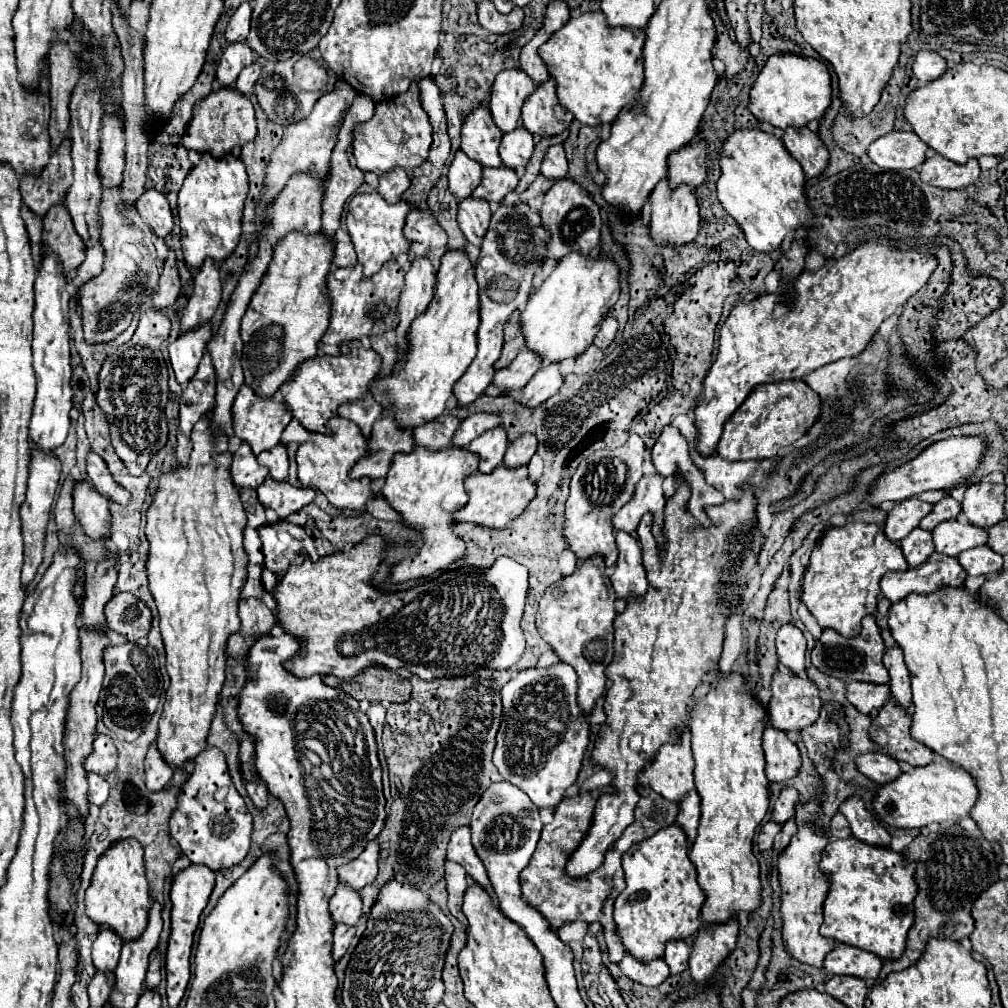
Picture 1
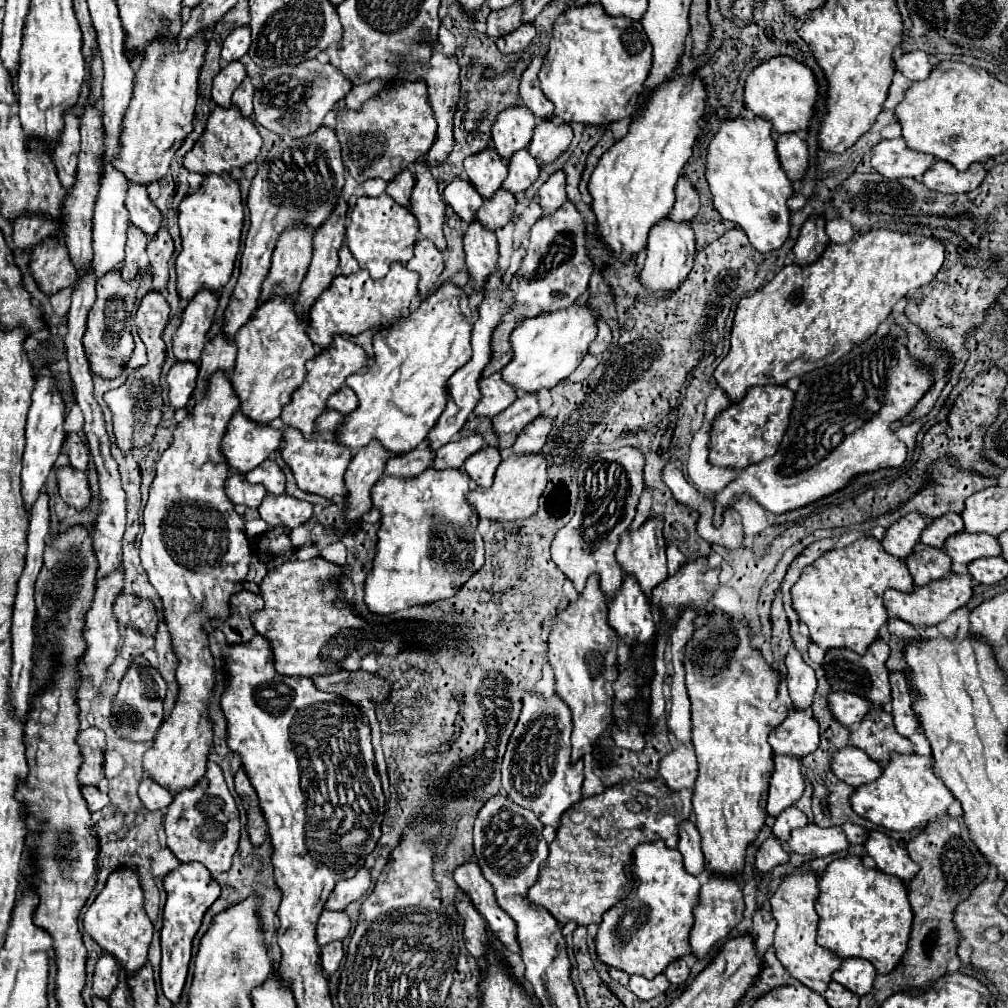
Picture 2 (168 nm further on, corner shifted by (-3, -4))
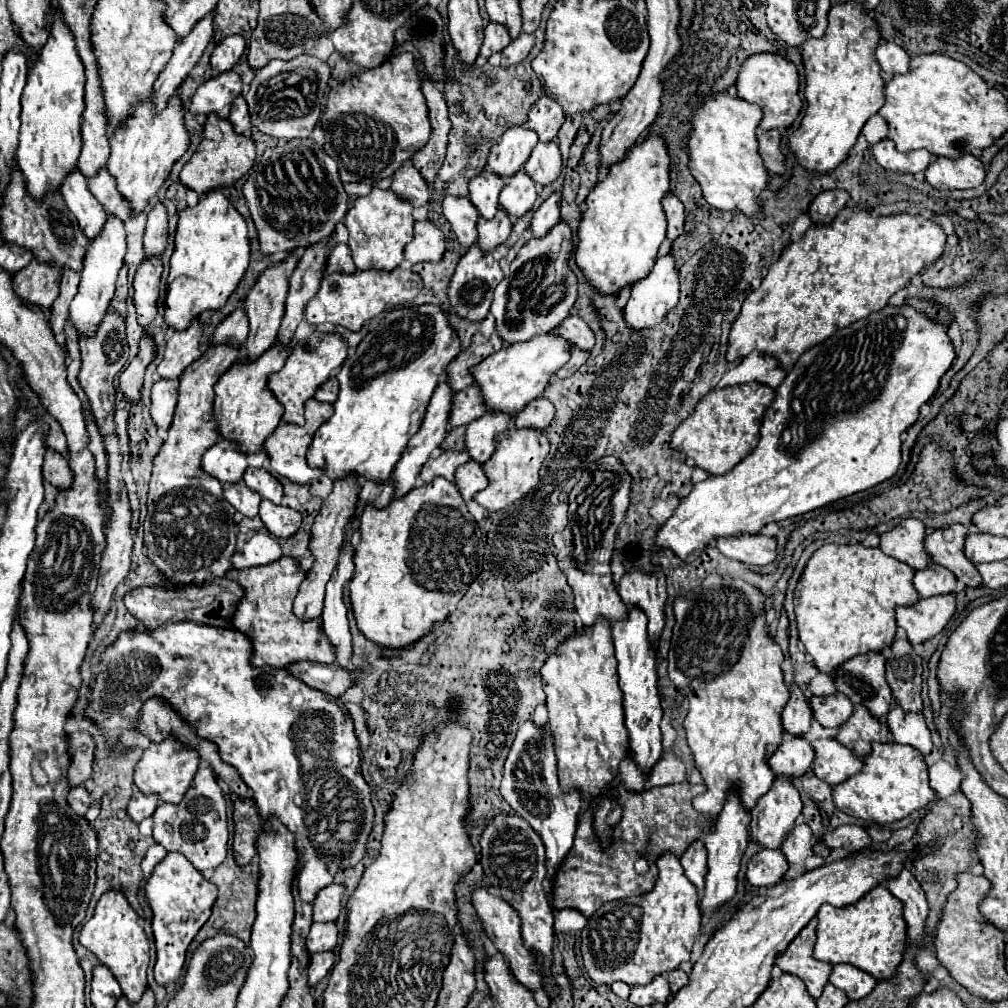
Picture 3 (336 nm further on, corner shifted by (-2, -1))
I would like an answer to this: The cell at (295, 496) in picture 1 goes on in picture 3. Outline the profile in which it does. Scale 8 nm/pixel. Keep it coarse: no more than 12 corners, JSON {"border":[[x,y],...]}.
{"border":[[261,502],[259,518],[277,538],[293,536],[303,514]]}

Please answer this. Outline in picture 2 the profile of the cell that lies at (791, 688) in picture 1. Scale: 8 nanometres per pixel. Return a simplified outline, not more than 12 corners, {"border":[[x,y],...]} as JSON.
{"border":[[790,709],[770,733],[774,755],[802,759],[818,749],[818,723]]}

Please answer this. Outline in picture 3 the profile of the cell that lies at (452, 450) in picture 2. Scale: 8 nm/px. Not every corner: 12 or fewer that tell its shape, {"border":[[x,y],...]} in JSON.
{"border":[[445,450],[423,464],[421,480],[453,480],[455,468],[469,462],[469,452]]}

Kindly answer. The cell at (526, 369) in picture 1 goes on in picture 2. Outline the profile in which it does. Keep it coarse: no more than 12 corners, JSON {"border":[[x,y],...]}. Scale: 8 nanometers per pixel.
{"border":[[500,373],[482,379],[474,415],[494,417],[518,397]]}

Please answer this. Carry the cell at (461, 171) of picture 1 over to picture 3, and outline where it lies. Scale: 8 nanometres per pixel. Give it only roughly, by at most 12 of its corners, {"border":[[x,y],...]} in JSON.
{"border":[[445,196],[443,216],[463,250],[477,242],[479,212],[467,196]]}

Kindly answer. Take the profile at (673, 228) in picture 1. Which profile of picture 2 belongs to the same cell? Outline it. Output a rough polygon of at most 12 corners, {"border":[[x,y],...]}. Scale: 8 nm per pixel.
{"border":[[660,221],[640,283],[662,299],[688,277],[696,243],[688,223]]}

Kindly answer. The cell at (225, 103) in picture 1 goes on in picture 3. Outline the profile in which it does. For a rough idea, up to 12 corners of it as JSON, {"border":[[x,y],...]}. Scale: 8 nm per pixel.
{"border":[[209,114],[179,178],[205,194],[255,162],[253,138]]}

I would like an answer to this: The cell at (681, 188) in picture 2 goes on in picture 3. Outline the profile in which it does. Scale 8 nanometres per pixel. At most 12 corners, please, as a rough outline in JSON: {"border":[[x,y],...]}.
{"border":[[679,196],[663,198],[667,238],[683,234],[685,208]]}

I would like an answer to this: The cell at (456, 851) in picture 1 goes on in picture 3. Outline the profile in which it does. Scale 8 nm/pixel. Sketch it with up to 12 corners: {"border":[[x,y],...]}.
{"border":[[489,888],[471,898],[483,928],[513,976],[541,988],[533,954],[523,946],[521,922]]}

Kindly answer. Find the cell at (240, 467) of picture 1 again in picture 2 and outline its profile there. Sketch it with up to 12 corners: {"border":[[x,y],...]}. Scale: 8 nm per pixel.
{"border":[[240,473],[228,477],[224,491],[234,505],[258,509],[266,495]]}

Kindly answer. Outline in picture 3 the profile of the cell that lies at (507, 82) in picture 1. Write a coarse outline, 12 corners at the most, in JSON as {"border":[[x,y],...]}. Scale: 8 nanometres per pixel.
{"border":[[511,126],[491,148],[487,168],[511,176],[527,162],[537,132]]}

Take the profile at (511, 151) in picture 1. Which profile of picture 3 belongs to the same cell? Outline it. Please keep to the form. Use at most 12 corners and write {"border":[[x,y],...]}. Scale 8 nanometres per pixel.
{"border":[[525,170],[503,186],[499,204],[519,218],[531,210],[537,186]]}

